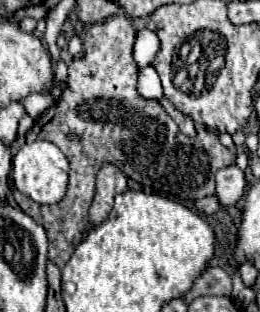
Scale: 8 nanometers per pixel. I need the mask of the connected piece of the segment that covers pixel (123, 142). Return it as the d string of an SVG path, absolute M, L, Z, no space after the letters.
M111 16L101 24L93 24L83 38L83 58L77 58L69 64L69 84L63 90L59 102L55 106L51 106L49 110L45 110L31 128L33 140L53 142L67 156L67 160L71 164L67 194L61 202L51 204L51 206L43 206L33 200L21 202L23 210L35 222L41 222L41 226L45 228L47 238L49 238L49 260L53 260L61 268L67 264L75 246L83 240L83 236L91 228L87 210L95 196L97 170L103 164L115 164L119 170L123 170L127 174L127 178L139 182L143 192L159 194L159 196L165 196L165 198L171 198L177 202L213 196L217 170L233 164L231 152L225 146L221 146L219 138L213 132L199 128L195 138L187 138L185 134L179 132L177 124L167 116L167 112L161 108L159 102L145 100L137 94L137 88L135 88L137 66L131 58L133 40L135 40L135 28L133 28L131 20L125 16Z

